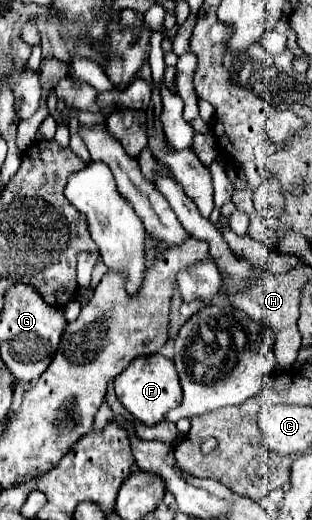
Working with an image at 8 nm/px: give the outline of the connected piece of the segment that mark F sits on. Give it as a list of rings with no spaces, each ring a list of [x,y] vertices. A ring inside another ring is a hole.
[[[148,355],[134,359],[114,381],[114,391],[118,401],[144,425],[156,425],[164,419],[164,413],[182,403],[182,389],[178,381],[178,371],[170,359],[164,355]]]

